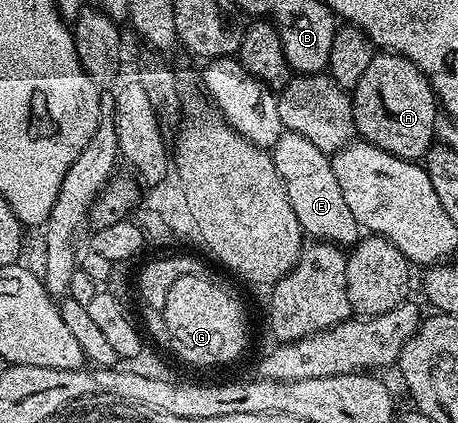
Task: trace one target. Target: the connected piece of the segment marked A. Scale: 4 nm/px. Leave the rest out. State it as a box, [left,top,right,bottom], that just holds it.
[352,51,440,162]

